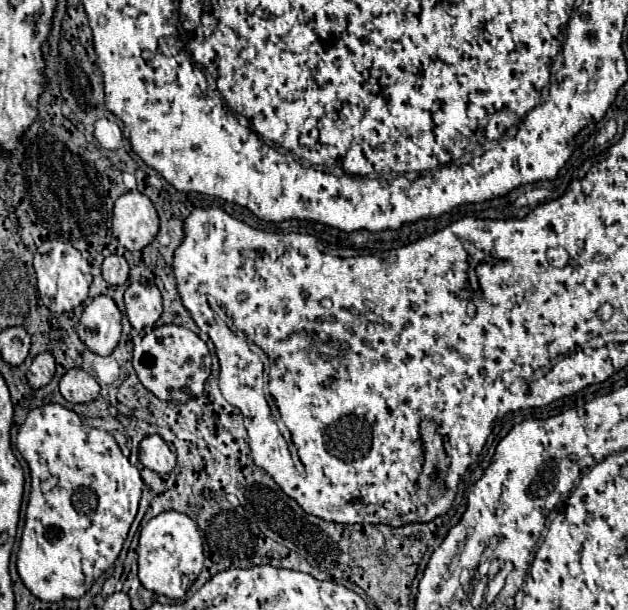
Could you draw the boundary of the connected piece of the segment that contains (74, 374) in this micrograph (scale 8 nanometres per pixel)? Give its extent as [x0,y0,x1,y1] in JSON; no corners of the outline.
[59,369,99,403]

